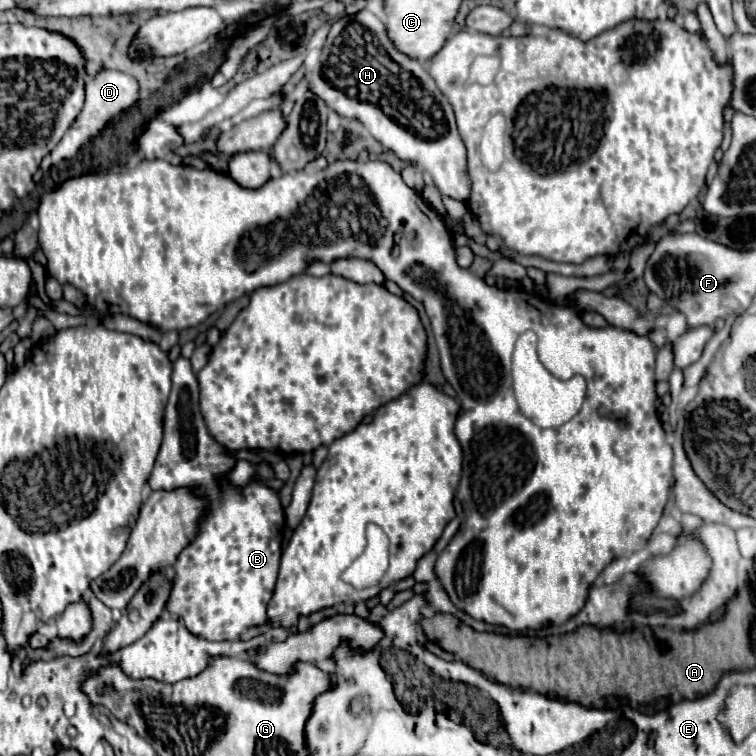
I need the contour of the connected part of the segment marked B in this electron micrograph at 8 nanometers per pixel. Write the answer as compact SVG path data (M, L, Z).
M178 358L174 362L172 372L172 392L164 412L164 440L160 452L156 456L154 470L148 478L152 490L172 490L172 488L190 488L194 496L206 498L206 508L198 520L198 530L194 540L180 552L174 562L176 576L172 578L172 592L166 604L166 610L176 614L184 626L204 640L238 640L242 630L250 626L262 626L266 620L266 606L272 598L278 564L282 554L282 538L284 538L284 508L280 504L278 490L266 486L262 480L250 480L246 486L236 488L226 480L230 470L234 468L236 458L228 454L228 450L218 444L206 430L206 424L198 406L198 380L192 372L190 360Z

